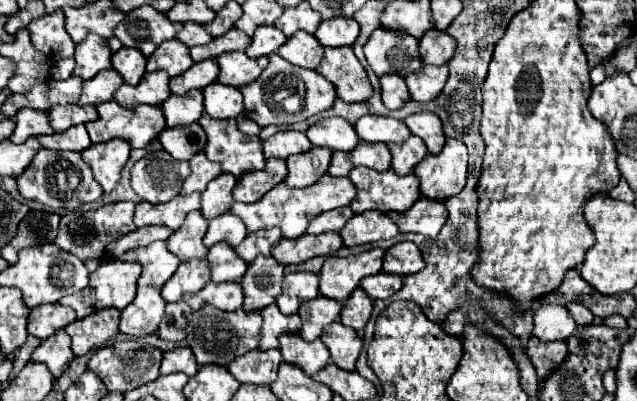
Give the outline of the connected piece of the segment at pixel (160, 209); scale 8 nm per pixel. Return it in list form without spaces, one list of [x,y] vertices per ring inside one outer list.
[[[196,192],[190,196],[176,196],[168,204],[140,202],[134,212],[134,224],[138,228],[162,224],[176,230],[184,222],[184,216],[192,210],[200,210],[200,194]]]

